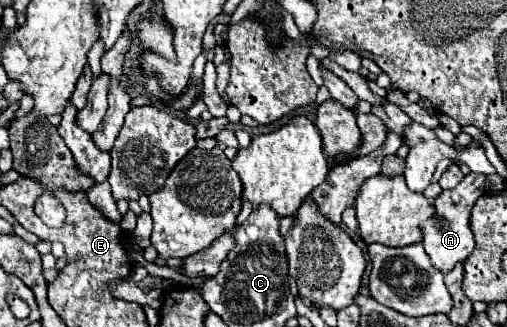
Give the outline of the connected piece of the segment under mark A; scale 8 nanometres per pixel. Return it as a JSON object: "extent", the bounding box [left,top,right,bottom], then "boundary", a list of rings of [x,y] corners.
{"extent":[421,172,485,272],"boundary":[[[471,172],[453,190],[443,190],[433,202],[435,210],[437,210],[437,218],[421,224],[425,252],[429,254],[433,266],[437,266],[443,272],[449,272],[457,262],[463,262],[471,254],[471,250],[475,248],[475,238],[473,238],[471,226],[469,226],[469,218],[471,218],[473,202],[476,202],[484,193],[485,181],[484,174]]]}

